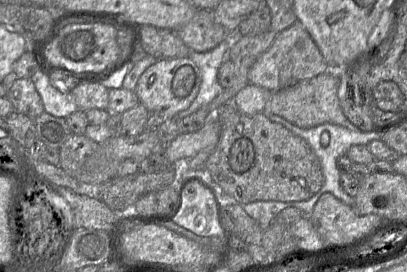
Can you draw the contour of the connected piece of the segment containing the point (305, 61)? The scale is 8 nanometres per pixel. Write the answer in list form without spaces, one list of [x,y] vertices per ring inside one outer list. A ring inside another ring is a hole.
[[[296,22],[282,31],[268,50],[251,66],[248,72],[248,82],[276,92],[329,70],[331,70],[329,65],[310,34],[300,23]]]

